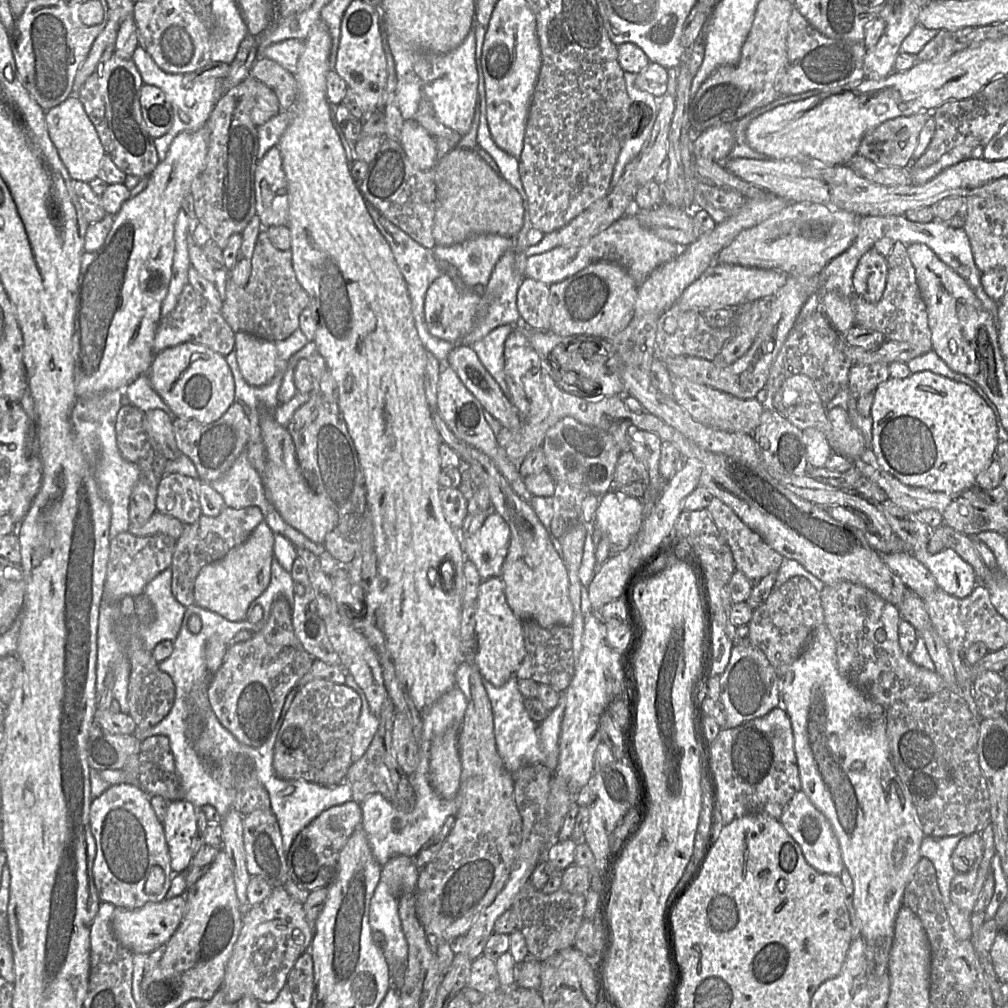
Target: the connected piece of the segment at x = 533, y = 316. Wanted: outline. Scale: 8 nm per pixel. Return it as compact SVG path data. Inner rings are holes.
M532 278L523 279L517 293L517 308L522 323L535 330L549 329L549 295L549 285Z

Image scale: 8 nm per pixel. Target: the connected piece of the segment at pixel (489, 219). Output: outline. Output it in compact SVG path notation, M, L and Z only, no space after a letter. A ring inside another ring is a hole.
M455 147L435 165L436 245L451 246L474 236L495 234L515 240L523 226L524 205L519 192L497 174L473 149Z

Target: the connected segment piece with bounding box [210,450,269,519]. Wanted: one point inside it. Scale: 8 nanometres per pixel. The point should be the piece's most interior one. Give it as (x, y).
(241, 486)

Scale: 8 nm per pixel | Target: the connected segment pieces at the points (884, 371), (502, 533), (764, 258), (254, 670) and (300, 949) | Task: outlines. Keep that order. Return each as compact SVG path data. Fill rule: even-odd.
M883 362L853 365L849 370L848 389L858 399L867 393L874 393L877 386L889 378L888 364Z
M493 510L474 535L461 539L461 548L465 557L476 566L482 580L487 580L501 577L509 543L510 527L504 518Z
M791 202L762 223L742 231L717 254L716 262L774 269L788 276L813 276L849 248L857 235L858 218L854 213L824 204Z
M278 597L260 631L254 632L249 640L228 645L222 665L208 688L208 699L219 722L239 743L252 748L268 740L287 695L310 670L315 659L297 638L291 613L288 600Z
M283 887L274 888L262 903L250 907L249 911L242 916L240 934L227 962L221 987L227 1002L236 1004L241 998L250 996L259 1002L270 1003L277 998L280 990L287 986L290 971L304 952L310 952L314 936L314 931L306 920L302 904L288 895Z

